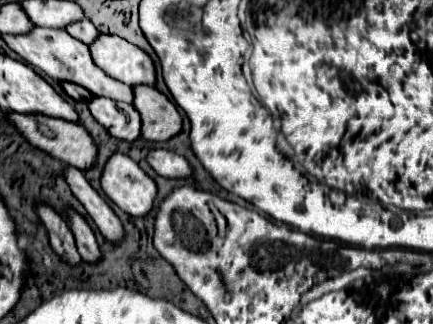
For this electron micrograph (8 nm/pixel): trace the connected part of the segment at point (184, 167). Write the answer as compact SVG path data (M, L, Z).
M166 149L150 151L148 163L158 175L162 175L166 179L188 179L194 175L192 165L182 155L166 151Z

